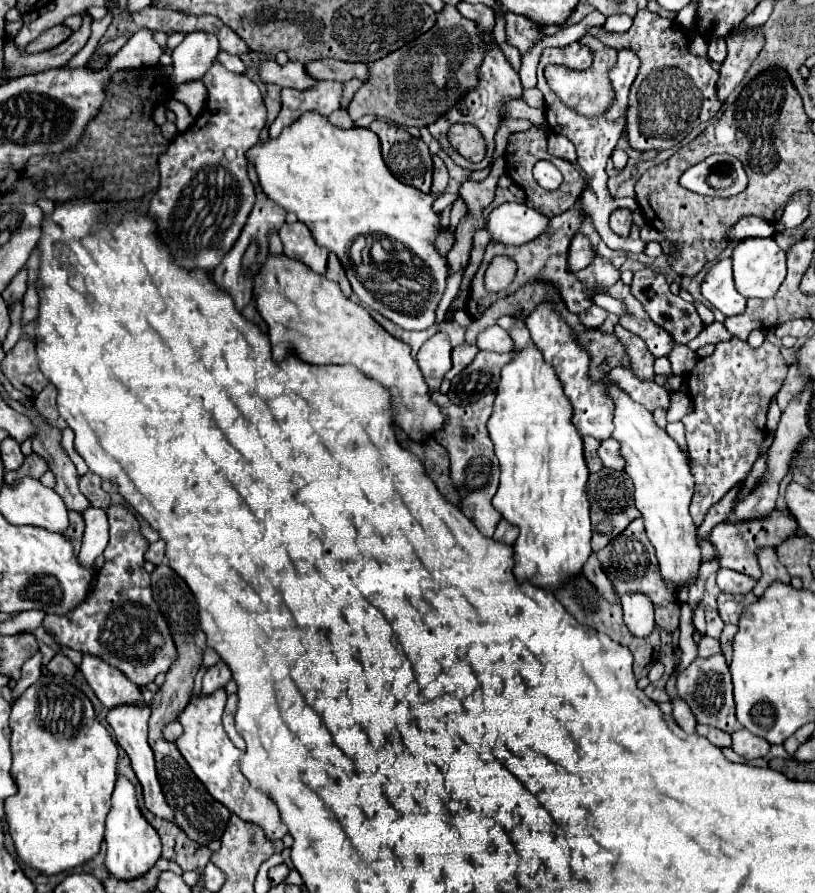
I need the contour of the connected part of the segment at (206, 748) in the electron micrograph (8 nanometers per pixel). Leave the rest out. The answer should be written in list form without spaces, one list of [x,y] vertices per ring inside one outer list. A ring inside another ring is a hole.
[[[216,690],[214,694],[210,694],[210,698],[202,698],[202,694],[194,696],[190,704],[184,708],[184,712],[178,716],[178,722],[184,726],[184,734],[178,738],[176,746],[212,798],[222,802],[230,812],[234,812],[242,820],[250,820],[252,824],[260,826],[268,840],[280,840],[284,834],[288,834],[288,830],[280,822],[278,808],[272,804],[272,800],[266,794],[254,790],[240,772],[238,762],[244,752],[238,750],[224,732],[222,726],[224,706],[226,706],[224,690]]]

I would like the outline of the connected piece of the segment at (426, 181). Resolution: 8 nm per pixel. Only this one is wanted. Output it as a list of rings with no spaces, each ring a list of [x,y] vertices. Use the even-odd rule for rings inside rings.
[[[374,120],[368,128],[376,132],[382,142],[382,156],[388,170],[400,182],[410,184],[422,192],[430,192],[432,156],[428,146],[392,122]]]

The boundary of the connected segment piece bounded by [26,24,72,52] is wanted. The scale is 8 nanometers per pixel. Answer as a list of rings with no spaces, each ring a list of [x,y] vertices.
[[[58,24],[58,26],[54,26],[54,28],[48,28],[46,32],[42,32],[36,40],[32,40],[32,42],[26,46],[26,52],[50,50],[50,48],[62,44],[70,34],[72,34],[72,30],[66,28],[64,24]]]

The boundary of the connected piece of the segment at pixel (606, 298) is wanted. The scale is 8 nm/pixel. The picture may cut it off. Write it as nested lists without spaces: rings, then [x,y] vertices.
[[[594,295],[592,302],[605,310],[608,310],[608,312],[612,312],[612,314],[616,314],[618,318],[624,316],[624,314],[628,314],[626,306],[621,301],[614,299],[609,295]]]

